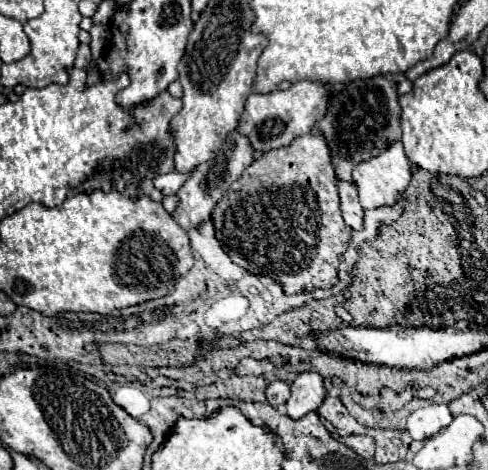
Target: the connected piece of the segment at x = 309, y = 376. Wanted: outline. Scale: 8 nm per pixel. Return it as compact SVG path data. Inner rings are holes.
M301 373L291 383L291 397L285 403L287 415L299 419L311 411L317 411L327 397L323 377L319 373Z

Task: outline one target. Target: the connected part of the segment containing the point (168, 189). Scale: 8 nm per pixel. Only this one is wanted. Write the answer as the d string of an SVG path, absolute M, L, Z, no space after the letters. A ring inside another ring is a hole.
M174 171L158 175L155 179L153 179L153 184L164 196L169 196L175 194L183 186L191 174L191 172L179 173Z

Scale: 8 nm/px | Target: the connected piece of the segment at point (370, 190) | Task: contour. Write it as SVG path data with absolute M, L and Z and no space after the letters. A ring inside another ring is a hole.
M399 141L391 143L377 157L371 157L369 161L363 161L361 165L355 165L355 169L353 169L353 181L359 189L359 201L361 201L363 209L393 205L399 199L399 195L407 189L409 179L411 179L411 163L409 163L409 159L403 151L403 145Z

